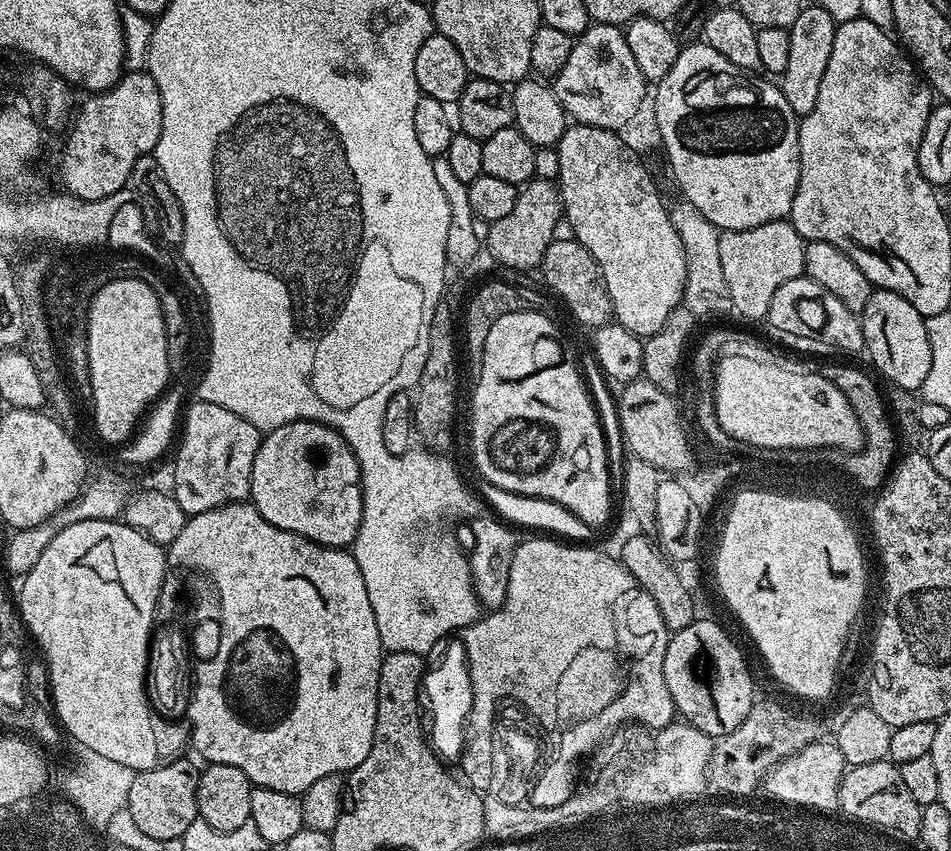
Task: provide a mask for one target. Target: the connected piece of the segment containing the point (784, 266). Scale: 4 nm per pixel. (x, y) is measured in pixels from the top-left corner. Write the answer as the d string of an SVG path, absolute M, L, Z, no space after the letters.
M787 219L721 235L718 255L722 258L722 271L730 285L730 298L737 317L740 315L748 320L760 321L767 317L778 286L804 275L805 243Z

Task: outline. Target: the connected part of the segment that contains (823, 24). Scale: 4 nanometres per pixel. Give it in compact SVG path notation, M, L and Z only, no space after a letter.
M809 3L800 9L798 18L794 18L790 34L790 59L786 62L786 70L779 77L778 86L790 102L790 110L798 118L810 114L814 110L814 102L818 102L818 86L822 86L822 74L826 74L826 62L830 62L830 50L834 47L836 20L822 7Z

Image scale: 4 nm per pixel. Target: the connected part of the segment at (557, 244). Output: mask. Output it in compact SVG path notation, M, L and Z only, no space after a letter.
M576 239L568 241L553 240L546 250L538 272L539 275L544 275L549 290L557 296L555 299L561 305L576 311L580 326L595 330L613 319L610 294L606 290L602 270L596 259Z

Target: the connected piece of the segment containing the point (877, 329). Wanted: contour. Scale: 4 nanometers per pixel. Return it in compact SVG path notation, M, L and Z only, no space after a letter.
M876 288L870 302L859 312L860 329L864 335L863 351L872 364L885 376L889 385L919 393L926 374L930 374L930 338L926 334L926 317L918 314L902 294Z

